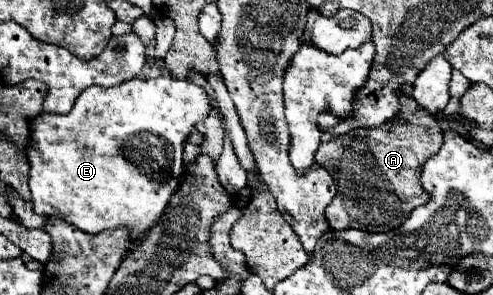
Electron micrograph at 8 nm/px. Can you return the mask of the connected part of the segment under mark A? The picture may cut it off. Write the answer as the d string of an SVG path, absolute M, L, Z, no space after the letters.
M403 95L403 111L399 113L399 117L385 123L385 127L381 129L377 127L371 131L351 131L347 135L321 143L315 153L315 161L331 173L337 187L335 199L329 203L325 211L329 225L335 231L355 227L363 231L381 231L381 233L383 231L389 233L391 229L403 225L403 221L411 215L413 209L429 201L429 193L423 189L419 177L421 177L423 163L431 155L435 155L439 147L441 147L441 127L437 119L427 111L419 111L417 103L407 95Z

